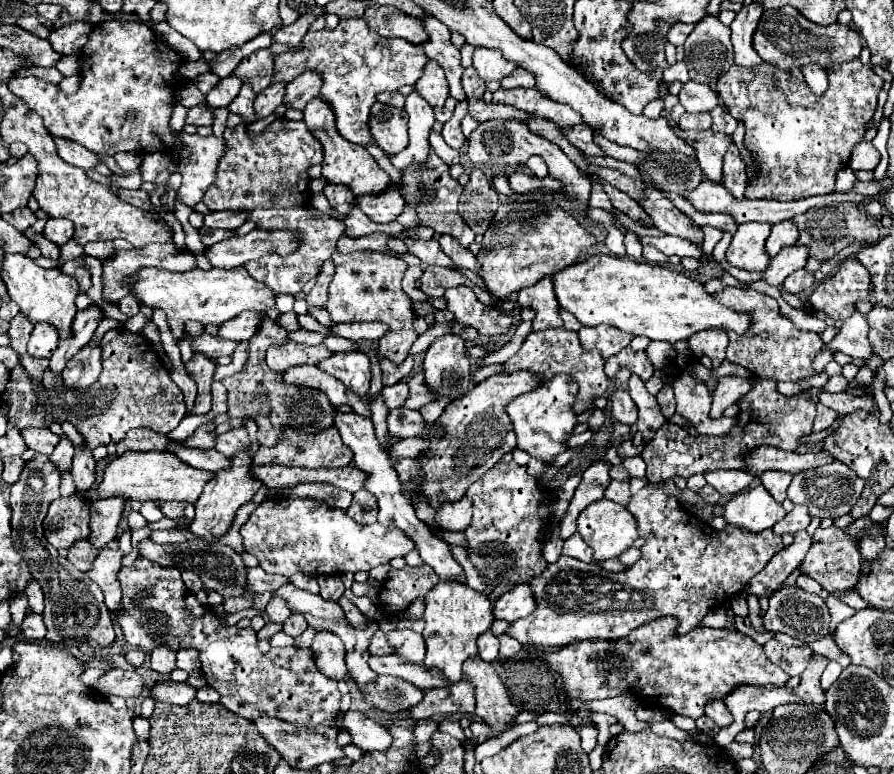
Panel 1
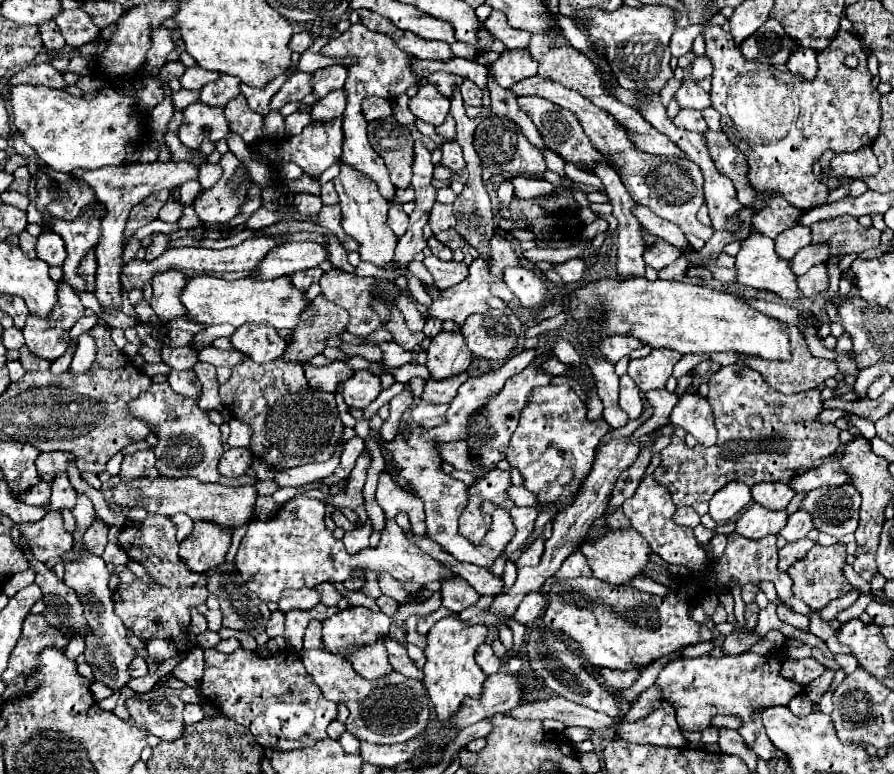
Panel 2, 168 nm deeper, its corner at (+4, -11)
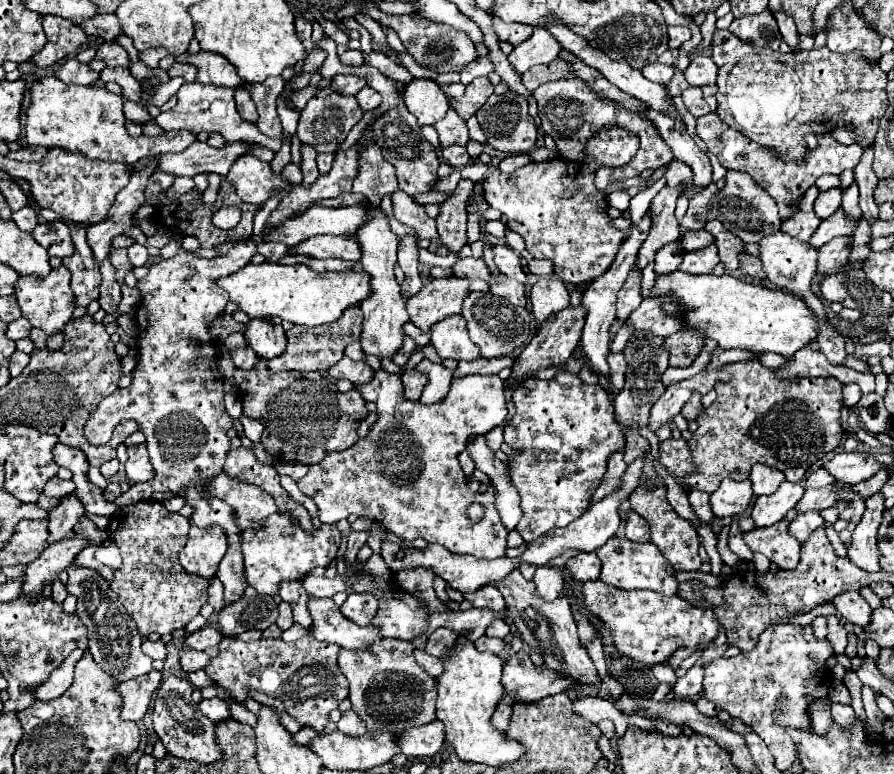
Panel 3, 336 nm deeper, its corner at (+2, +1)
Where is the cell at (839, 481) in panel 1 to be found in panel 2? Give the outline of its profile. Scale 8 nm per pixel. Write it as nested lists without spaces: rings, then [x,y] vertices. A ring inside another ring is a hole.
[[[852,484],[810,490],[802,508],[814,516],[814,526],[820,532],[842,538],[858,526],[860,492]]]

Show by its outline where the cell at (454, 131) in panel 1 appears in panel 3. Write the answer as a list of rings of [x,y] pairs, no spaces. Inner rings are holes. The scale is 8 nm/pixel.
[[[458,144],[442,148],[442,156],[444,156],[446,164],[450,164],[452,168],[462,168],[462,166],[466,166],[470,162],[470,156],[468,156],[466,148],[458,146]]]

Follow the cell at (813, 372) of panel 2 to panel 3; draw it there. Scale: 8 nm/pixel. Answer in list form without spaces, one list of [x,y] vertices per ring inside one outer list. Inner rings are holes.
[[[804,346],[792,358],[788,358],[784,366],[774,370],[774,374],[780,380],[790,380],[790,382],[798,378],[806,378],[806,376],[834,376],[842,384],[848,384],[848,382],[858,384],[864,394],[874,390],[874,374],[870,372],[862,374],[846,366],[832,364],[830,360],[826,360],[826,356],[820,350],[810,350],[808,346]]]

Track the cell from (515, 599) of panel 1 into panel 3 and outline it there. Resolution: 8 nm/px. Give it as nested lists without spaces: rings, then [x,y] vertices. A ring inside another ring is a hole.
[[[548,566],[536,568],[536,574],[534,574],[532,582],[536,586],[536,594],[542,600],[552,602],[562,592],[562,570],[560,568],[548,568]]]

